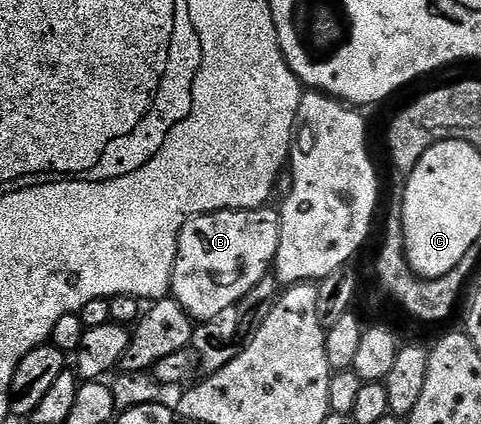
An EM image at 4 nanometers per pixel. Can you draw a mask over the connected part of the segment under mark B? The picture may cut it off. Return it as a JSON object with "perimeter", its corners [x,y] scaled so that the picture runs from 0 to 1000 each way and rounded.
{"perimeter":[[[561,491],[420,505],[376,538],[362,606],[356,698],[401,755],[418,762],[457,743],[563,642],[580,583],[580,500]]]}

